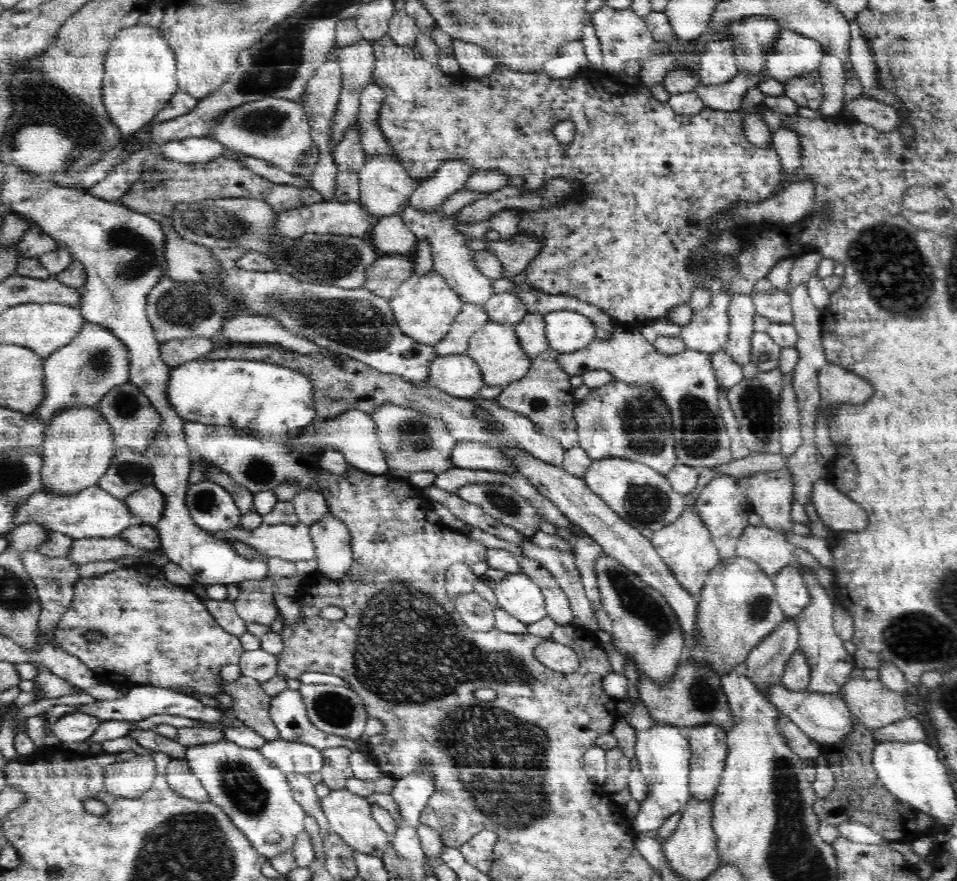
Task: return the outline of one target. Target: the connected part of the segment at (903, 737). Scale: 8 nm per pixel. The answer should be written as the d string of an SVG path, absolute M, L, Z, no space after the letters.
M909 716L908 718L902 718L892 724L885 727L874 729L873 736L876 742L914 742L925 741L926 730L924 726L920 724L918 718Z

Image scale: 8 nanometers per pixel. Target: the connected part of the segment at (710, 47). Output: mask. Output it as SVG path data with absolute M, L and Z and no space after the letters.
M731 27L728 32L731 32L731 35L729 35L727 39L708 41L703 46L704 54L702 54L702 58L700 58L700 70L698 72L700 85L714 86L714 84L724 84L726 82L730 82L730 80L739 73L736 66Z

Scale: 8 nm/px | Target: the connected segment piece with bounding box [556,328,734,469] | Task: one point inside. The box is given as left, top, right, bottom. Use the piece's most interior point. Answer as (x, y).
(687, 382)

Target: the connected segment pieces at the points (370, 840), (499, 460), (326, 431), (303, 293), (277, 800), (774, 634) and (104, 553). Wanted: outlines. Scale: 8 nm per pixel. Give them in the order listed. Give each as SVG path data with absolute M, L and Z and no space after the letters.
M344 788L331 790L327 796L320 799L320 802L331 830L340 835L354 851L381 858L385 846L391 842L393 835L386 834L374 821L371 812L372 806L366 797L353 794Z
M458 441L453 448L451 461L454 467L469 470L498 472L508 476L519 474L512 459L500 449L478 442Z
M348 410L335 419L317 419L301 430L298 437L288 440L288 445L292 449L297 449L300 445L318 445L326 449L338 450L344 455L349 466L355 466L360 470L372 475L388 474L389 468L384 458L384 453L380 450L374 421L368 413L360 410Z
M227 264L210 284L162 278L146 298L146 313L160 344L173 339L205 337L222 330L222 322L236 307L268 315L297 336L359 360L383 373L400 375L410 384L430 382L430 364L438 357L435 346L419 344L399 329L390 299L374 295L366 287L340 288L307 283L286 272L253 272Z
M224 738L220 742L196 744L196 746L187 748L185 761L206 789L209 796L208 801L222 809L222 812L230 818L236 828L248 838L258 854L270 861L286 850L292 851L298 835L305 831L304 820L307 815L301 808L301 804L294 799L294 793L292 793L292 787L286 779L285 772L270 764L259 749L244 748Z
M785 618L764 640L756 644L743 662L744 673L768 696L770 688L781 684L790 657L798 650L798 623Z
M120 535L110 537L94 537L73 539L73 545L67 556L76 564L96 562L96 560L114 560L121 556L134 555L140 561L148 561L162 549L154 551L142 550L124 540Z

